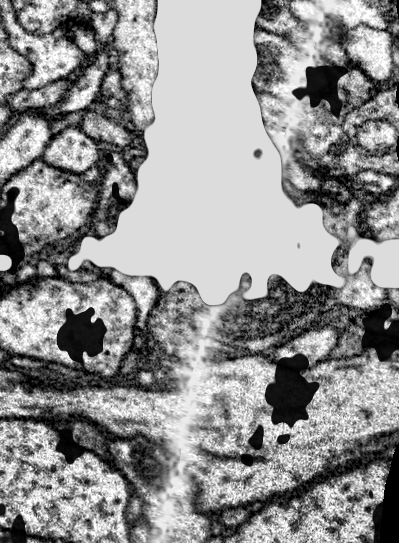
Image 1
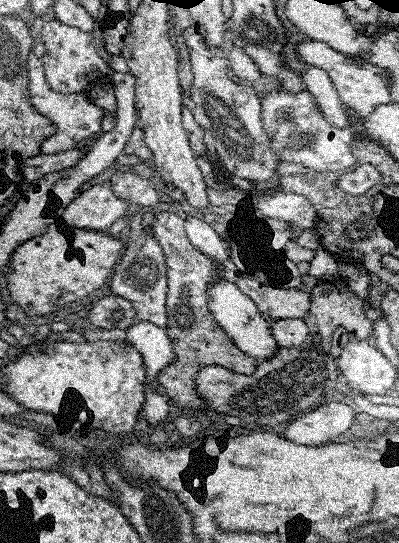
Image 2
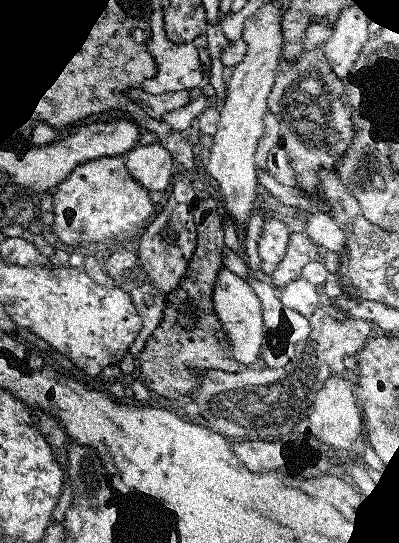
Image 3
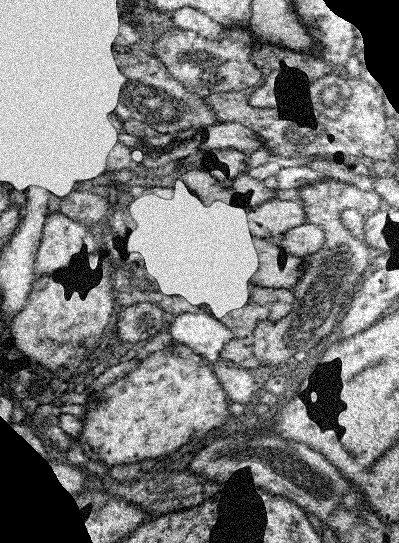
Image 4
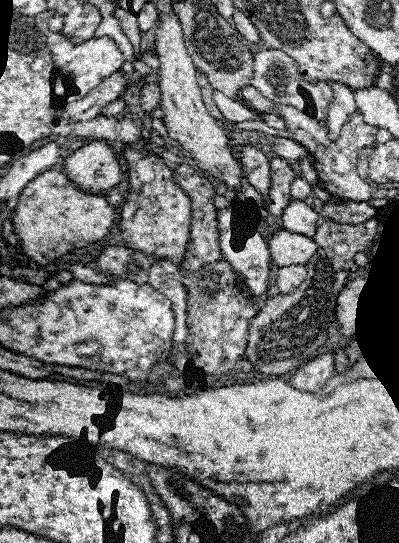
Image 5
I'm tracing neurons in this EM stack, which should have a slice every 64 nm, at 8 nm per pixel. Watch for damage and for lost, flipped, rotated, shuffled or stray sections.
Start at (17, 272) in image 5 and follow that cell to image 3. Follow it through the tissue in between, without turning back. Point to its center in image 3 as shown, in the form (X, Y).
(40, 244)

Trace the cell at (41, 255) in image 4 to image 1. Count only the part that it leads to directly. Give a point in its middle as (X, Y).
(70, 150)

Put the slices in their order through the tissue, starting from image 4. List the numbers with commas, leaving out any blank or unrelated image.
4, 2, 1, 3, 5

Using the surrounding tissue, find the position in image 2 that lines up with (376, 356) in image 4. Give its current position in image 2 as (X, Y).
(299, 471)

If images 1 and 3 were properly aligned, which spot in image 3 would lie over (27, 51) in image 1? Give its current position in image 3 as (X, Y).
(156, 55)

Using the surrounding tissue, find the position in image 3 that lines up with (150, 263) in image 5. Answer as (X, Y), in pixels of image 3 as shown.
(143, 280)

